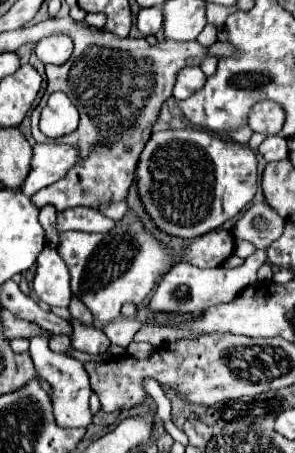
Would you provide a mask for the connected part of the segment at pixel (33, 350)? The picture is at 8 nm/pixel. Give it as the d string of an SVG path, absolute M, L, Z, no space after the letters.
M50 334L44 336L34 336L30 340L30 356L32 356L32 362L36 366L36 374L38 378L46 380L50 386L52 386L52 406L54 406L54 416L56 416L56 422L64 428L86 428L90 426L94 414L90 410L90 404L88 404L88 398L90 398L90 380L88 380L88 374L86 370L82 370L82 366L78 364L80 370L76 370L76 360L66 356L66 354L54 354L50 348L48 348L48 342L50 342Z

